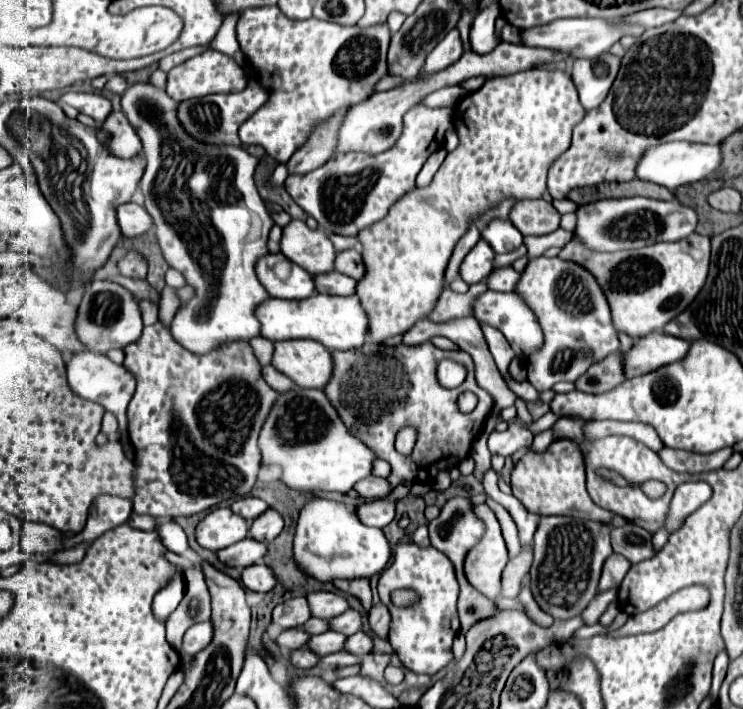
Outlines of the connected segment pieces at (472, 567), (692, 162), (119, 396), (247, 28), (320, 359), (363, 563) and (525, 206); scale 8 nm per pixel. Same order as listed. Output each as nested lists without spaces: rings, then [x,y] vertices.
[[[486,503],[476,505],[474,511],[486,523],[486,533],[482,541],[466,555],[464,573],[478,591],[490,599],[496,599],[500,595],[502,571],[508,563],[508,549],[494,511]]]
[[[672,141],[664,145],[650,147],[642,161],[636,167],[636,175],[642,181],[652,181],[658,185],[664,185],[668,189],[676,189],[686,183],[696,183],[706,179],[710,173],[714,173],[720,167],[722,153],[720,145],[702,145],[702,143],[684,143],[684,141]]]
[[[80,351],[80,353],[72,355],[70,361],[66,363],[66,379],[68,379],[68,387],[78,397],[100,403],[106,411],[112,411],[118,417],[119,432],[123,435],[128,424],[126,417],[128,401],[132,399],[132,393],[134,393],[134,387],[136,387],[130,371],[126,371],[122,365],[112,363],[106,355]]]
[[[278,5],[270,7],[252,7],[242,11],[238,25],[238,43],[246,59],[256,67],[260,85],[270,91],[270,99],[252,115],[244,125],[240,125],[240,139],[244,145],[258,145],[278,163],[286,163],[294,151],[298,151],[316,125],[322,125],[340,109],[348,109],[358,105],[360,101],[368,99],[376,93],[376,83],[388,75],[388,45],[390,45],[390,31],[388,25],[374,25],[374,27],[340,27],[338,23],[320,21],[320,19],[306,19],[306,21],[292,21],[288,19]]]
[[[290,339],[274,343],[272,365],[296,385],[324,389],[332,379],[332,353],[312,339]]]
[[[312,499],[298,517],[294,537],[296,563],[318,581],[332,581],[336,577],[372,577],[380,573],[390,559],[390,543],[382,529],[366,527],[360,523],[356,509],[340,501]]]
[[[524,199],[512,207],[510,221],[524,235],[546,235],[560,227],[560,213],[544,199]]]

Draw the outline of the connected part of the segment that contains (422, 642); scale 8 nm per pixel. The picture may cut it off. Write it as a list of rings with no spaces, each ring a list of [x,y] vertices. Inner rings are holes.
[[[414,541],[398,543],[392,549],[392,553],[394,559],[388,565],[388,569],[382,571],[378,581],[380,601],[390,609],[392,615],[392,627],[388,639],[406,669],[434,675],[452,661],[452,641],[460,631],[458,613],[456,613],[458,581],[454,575],[454,565],[444,553],[436,551],[434,547],[420,547]],[[396,589],[416,591],[418,601],[406,607],[394,605],[392,591]]]

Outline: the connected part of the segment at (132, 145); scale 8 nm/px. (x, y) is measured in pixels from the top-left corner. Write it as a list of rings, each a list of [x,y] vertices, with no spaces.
[[[110,113],[108,119],[102,123],[102,131],[110,133],[110,139],[106,141],[112,155],[120,159],[132,159],[142,153],[140,137],[124,117],[124,113]]]

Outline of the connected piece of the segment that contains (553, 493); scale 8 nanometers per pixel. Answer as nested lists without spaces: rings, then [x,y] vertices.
[[[552,441],[546,453],[536,455],[528,451],[512,471],[512,495],[518,497],[530,513],[536,515],[572,515],[594,519],[600,523],[608,523],[614,513],[598,507],[588,491],[586,491],[586,473],[584,473],[584,459],[580,449],[568,441]]]

